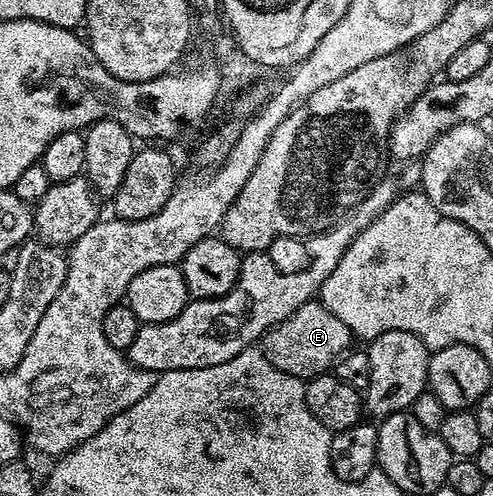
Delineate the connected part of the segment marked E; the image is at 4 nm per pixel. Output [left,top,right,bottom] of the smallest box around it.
[262,300,354,380]

